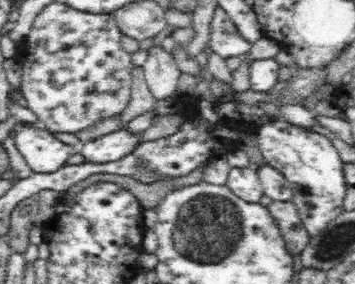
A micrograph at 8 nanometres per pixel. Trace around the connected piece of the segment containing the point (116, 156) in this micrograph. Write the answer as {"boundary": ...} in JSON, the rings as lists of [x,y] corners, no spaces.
{"boundary":[[[122,129],[87,141],[82,145],[81,154],[86,162],[103,164],[118,161],[130,155],[141,142],[141,133]]]}

